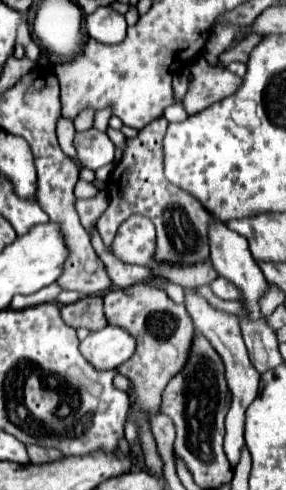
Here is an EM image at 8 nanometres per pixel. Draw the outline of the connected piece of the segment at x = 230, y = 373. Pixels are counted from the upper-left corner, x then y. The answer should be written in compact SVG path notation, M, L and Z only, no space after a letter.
M184 288L184 306L188 310L188 314L192 316L196 328L202 332L202 336L206 336L206 340L210 340L212 348L220 354L224 368L226 368L226 380L228 380L228 388L232 392L232 404L226 416L226 438L224 438L224 452L230 464L238 464L240 460L240 448L244 446L244 418L246 418L246 408L250 406L250 402L258 396L258 382L260 382L260 374L256 372L256 368L252 366L242 334L240 334L240 326L238 320L234 320L234 316L216 310L214 306L210 306L194 288Z

